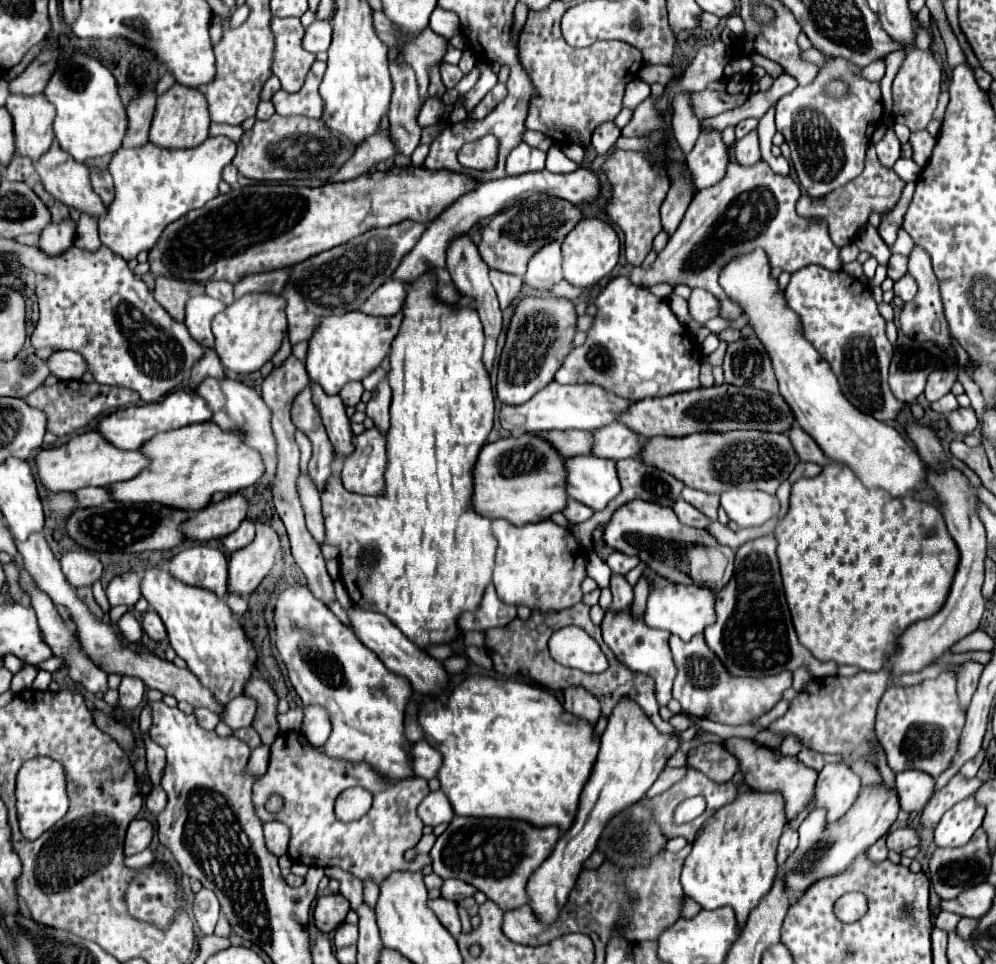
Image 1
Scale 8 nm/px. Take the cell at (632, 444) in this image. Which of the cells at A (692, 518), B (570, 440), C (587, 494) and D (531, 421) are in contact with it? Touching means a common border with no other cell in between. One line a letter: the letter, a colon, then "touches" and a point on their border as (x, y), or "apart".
A: apart
B: touches (591, 442)
C: touches (603, 457)
D: touches (602, 426)

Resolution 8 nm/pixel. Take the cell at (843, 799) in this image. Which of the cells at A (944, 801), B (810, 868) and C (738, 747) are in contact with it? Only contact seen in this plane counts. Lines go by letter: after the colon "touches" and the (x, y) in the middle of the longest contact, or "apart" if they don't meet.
A: apart
B: touches (840, 816)
C: touches (814, 789)

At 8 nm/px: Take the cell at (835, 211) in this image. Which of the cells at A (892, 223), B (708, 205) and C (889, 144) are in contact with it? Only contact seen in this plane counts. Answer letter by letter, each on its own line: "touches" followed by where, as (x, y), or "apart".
A: touches (897, 201)
B: touches (817, 216)
C: touches (879, 159)

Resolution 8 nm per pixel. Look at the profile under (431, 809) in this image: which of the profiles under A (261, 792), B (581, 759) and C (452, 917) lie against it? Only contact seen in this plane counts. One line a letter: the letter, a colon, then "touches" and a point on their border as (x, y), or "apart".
A: touches (417, 809)
B: touches (448, 801)
C: apart

